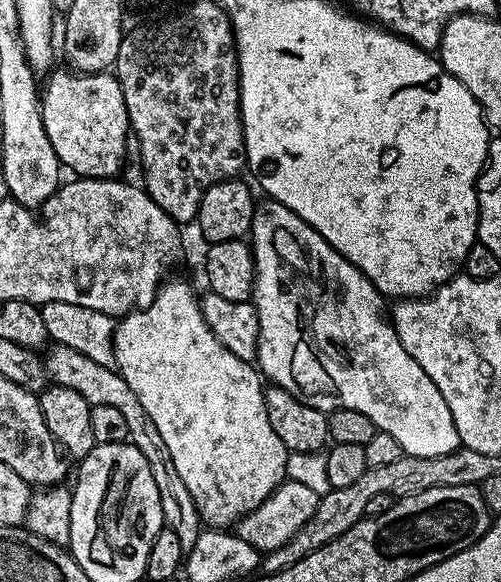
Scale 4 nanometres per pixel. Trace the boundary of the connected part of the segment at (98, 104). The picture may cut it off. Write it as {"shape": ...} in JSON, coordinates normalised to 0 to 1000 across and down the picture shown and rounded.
{"shape":[[[110,117],[90,134],[92,149],[80,160],[80,186],[88,204],[88,225],[96,232],[96,246],[104,246],[104,259],[112,259],[118,285],[142,290],[142,299],[158,306],[202,304],[228,308],[244,290],[244,275],[251,270],[251,234],[261,234],[255,191],[248,184],[248,156],[240,156],[240,143],[226,124],[152,125],[138,117]]]}

